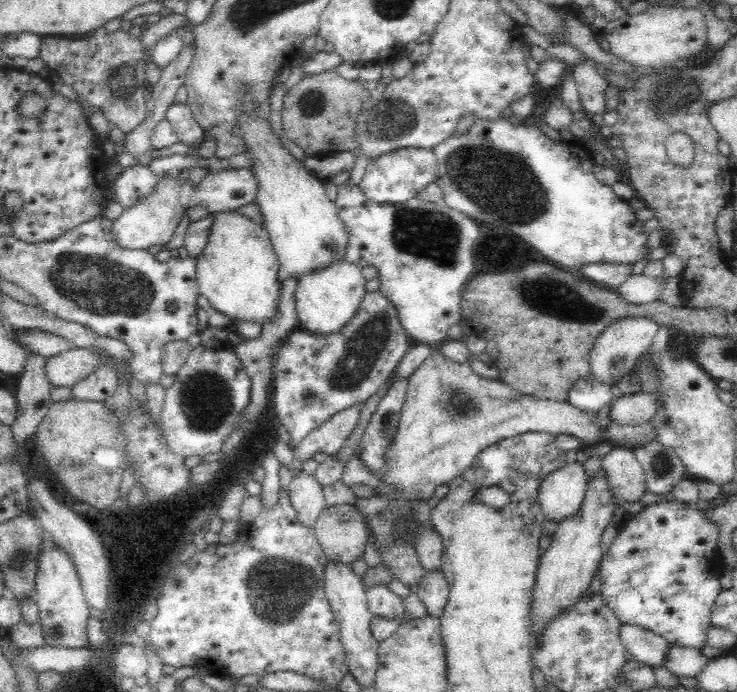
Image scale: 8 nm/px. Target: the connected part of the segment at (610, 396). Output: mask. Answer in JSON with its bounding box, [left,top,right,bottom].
[567,375,618,411]

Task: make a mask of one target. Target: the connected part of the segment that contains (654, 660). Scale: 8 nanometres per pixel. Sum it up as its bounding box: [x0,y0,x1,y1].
[619,623,670,666]

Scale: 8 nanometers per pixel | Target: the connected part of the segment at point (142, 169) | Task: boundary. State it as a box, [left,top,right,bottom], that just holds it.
[112,165,158,209]

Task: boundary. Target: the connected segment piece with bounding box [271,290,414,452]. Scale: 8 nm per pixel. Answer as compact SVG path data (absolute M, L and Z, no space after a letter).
M379 290L367 292L363 296L360 308L356 309L356 315L340 332L325 336L306 332L300 327L294 328L289 336L282 340L275 361L272 362L275 365L275 378L271 405L290 435L290 449L294 452L305 436L320 424L324 424L330 416L361 404L377 393L413 344L400 323L396 307Z

